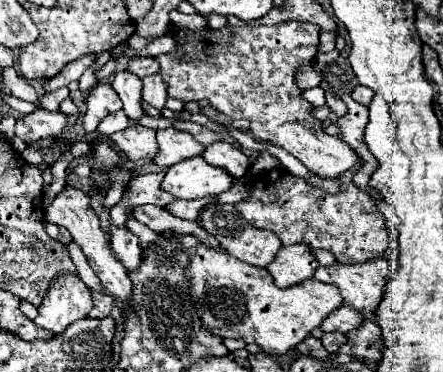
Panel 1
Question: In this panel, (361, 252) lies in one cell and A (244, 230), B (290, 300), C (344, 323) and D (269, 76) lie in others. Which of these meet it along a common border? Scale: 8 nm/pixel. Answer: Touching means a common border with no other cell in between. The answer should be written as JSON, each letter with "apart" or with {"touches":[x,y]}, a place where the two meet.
{"A":{"touches":[258,227]},"B":"apart","C":"apart","D":{"touches":[348,170]}}

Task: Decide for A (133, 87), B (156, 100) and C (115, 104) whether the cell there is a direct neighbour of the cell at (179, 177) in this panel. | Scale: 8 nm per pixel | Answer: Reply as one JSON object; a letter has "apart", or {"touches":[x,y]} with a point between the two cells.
{"A":"apart","B":"apart","C":"apart"}

